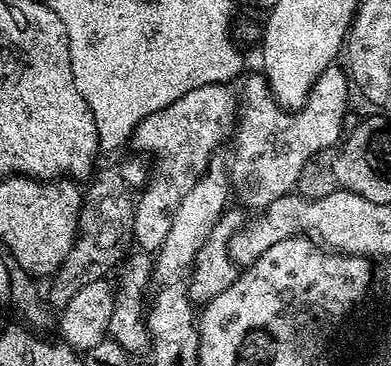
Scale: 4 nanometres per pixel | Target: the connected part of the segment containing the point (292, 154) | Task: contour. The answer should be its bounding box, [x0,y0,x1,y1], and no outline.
[246,63,353,209]

